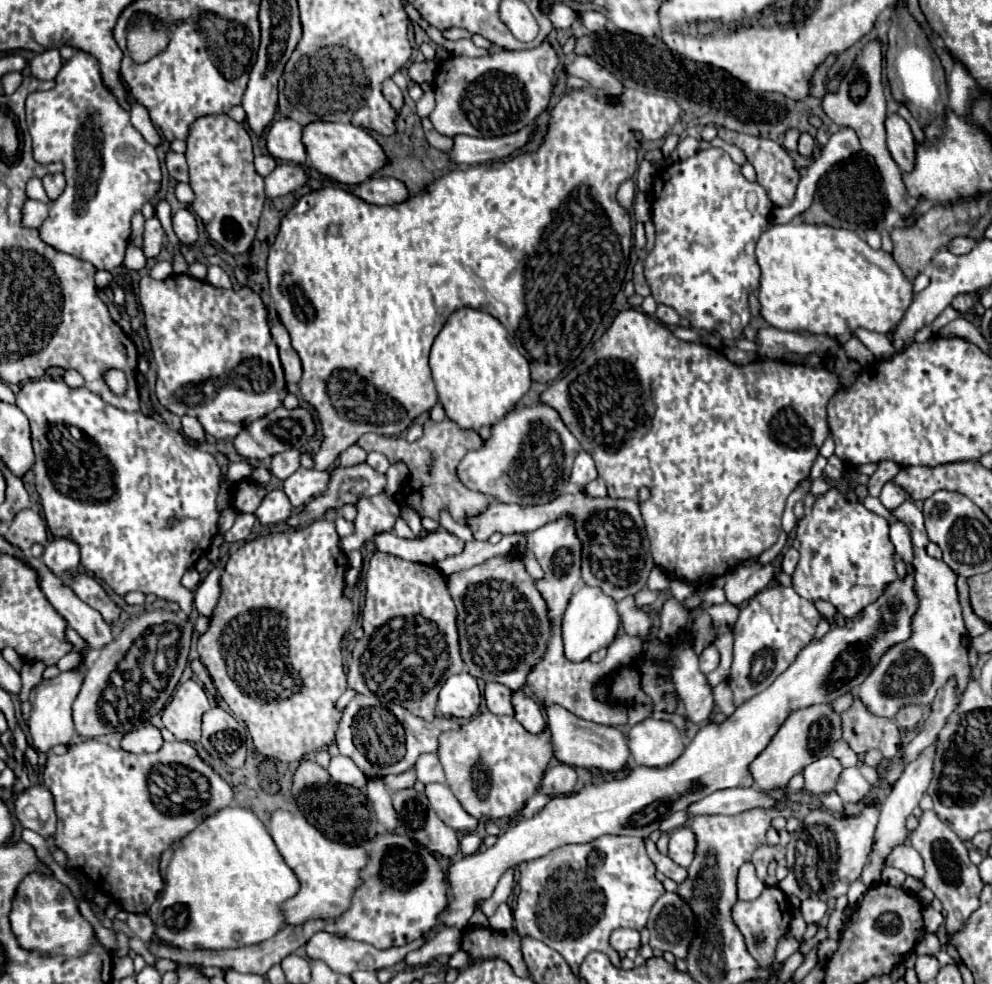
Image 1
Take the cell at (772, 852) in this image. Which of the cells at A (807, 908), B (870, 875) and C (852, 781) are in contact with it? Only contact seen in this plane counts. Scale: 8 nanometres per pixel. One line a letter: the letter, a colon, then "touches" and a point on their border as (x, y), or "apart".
A: apart
B: apart
C: apart

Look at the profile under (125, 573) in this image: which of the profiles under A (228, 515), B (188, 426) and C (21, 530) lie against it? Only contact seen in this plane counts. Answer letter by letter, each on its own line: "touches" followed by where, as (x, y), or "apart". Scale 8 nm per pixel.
A: touches (217, 522)
B: touches (189, 439)
C: touches (46, 523)

